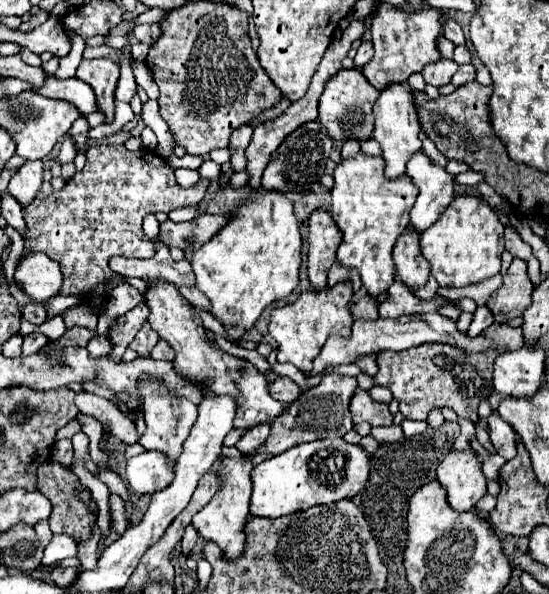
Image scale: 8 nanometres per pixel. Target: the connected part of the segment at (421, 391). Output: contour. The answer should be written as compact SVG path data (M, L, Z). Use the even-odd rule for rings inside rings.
M421 344L403 352L379 352L379 372L375 376L377 386L391 390L399 400L399 410L409 420L425 420L431 408L451 408L459 418L477 420L477 406L481 398L487 398L493 390L491 374L493 360L499 350L487 350L481 354L469 354L449 344Z

